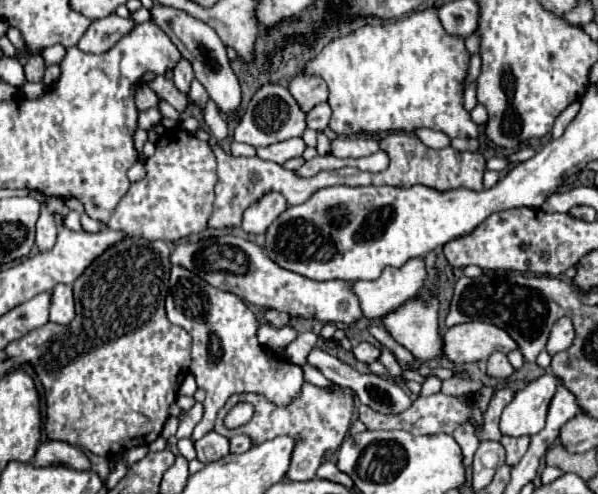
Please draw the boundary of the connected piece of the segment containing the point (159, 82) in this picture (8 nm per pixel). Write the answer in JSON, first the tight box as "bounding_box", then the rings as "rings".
{"bounding_box":[149,72,187,112],"rings":[[[165,72],[161,76],[155,76],[151,82],[149,82],[149,88],[159,96],[163,98],[165,102],[169,102],[173,108],[177,108],[179,112],[183,112],[187,108],[187,94],[181,94],[175,86],[173,86],[173,80],[171,80],[171,72]]]}

